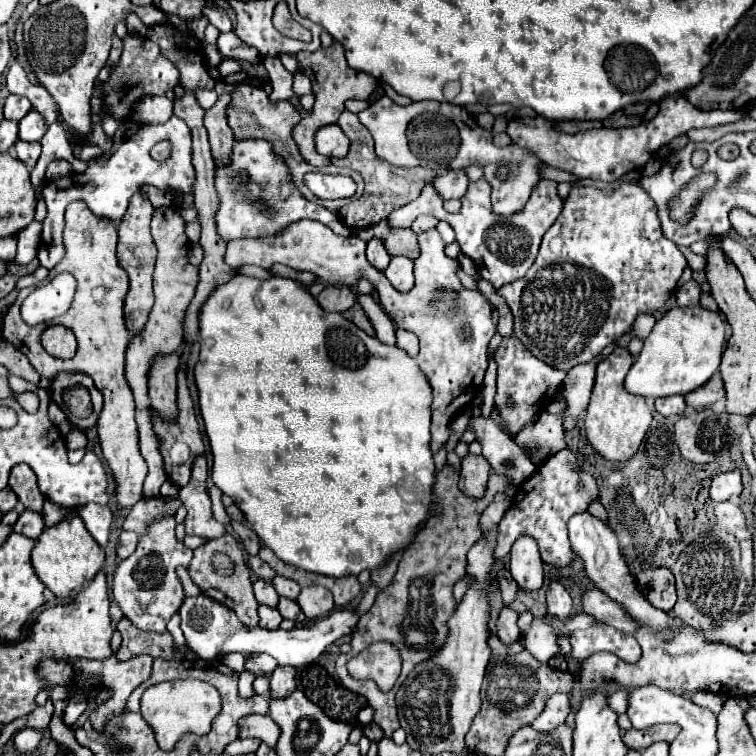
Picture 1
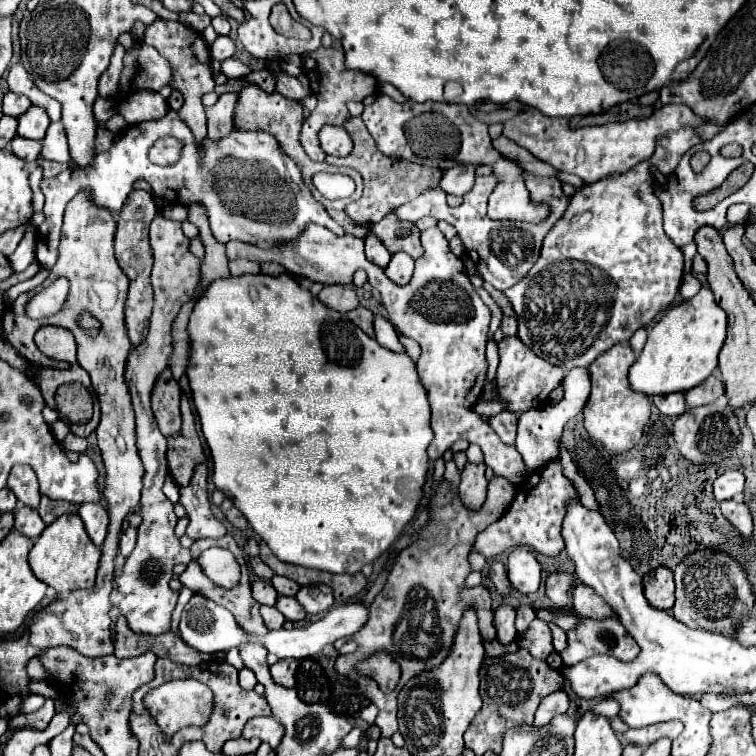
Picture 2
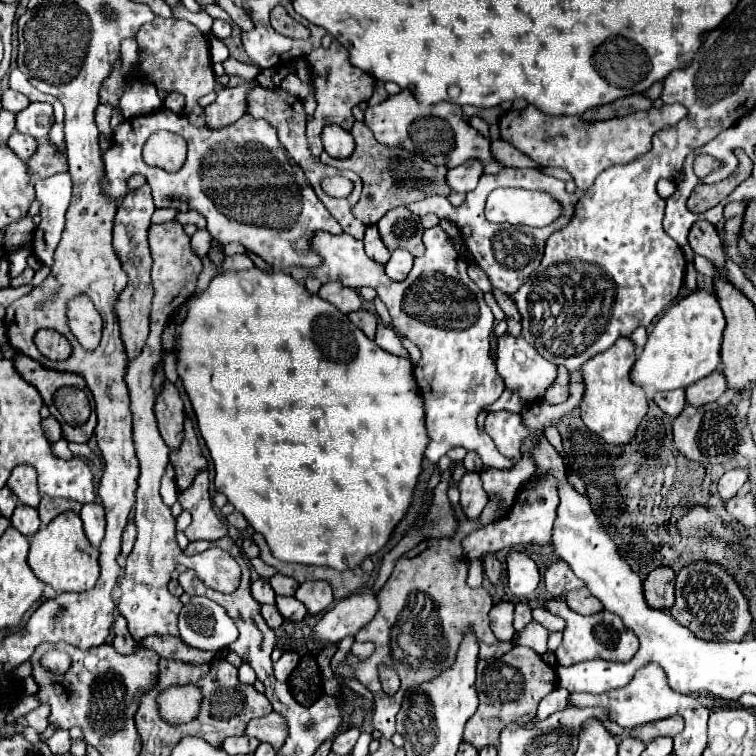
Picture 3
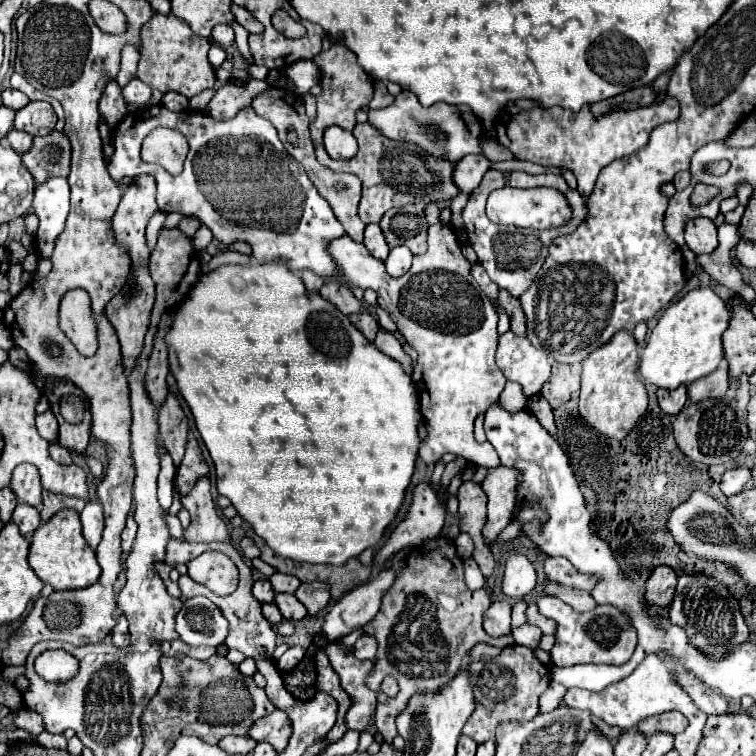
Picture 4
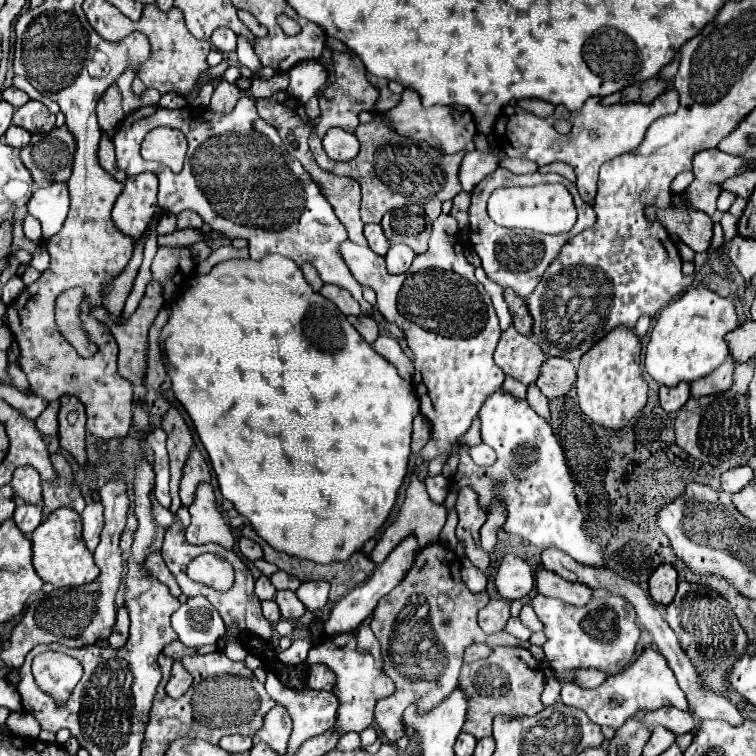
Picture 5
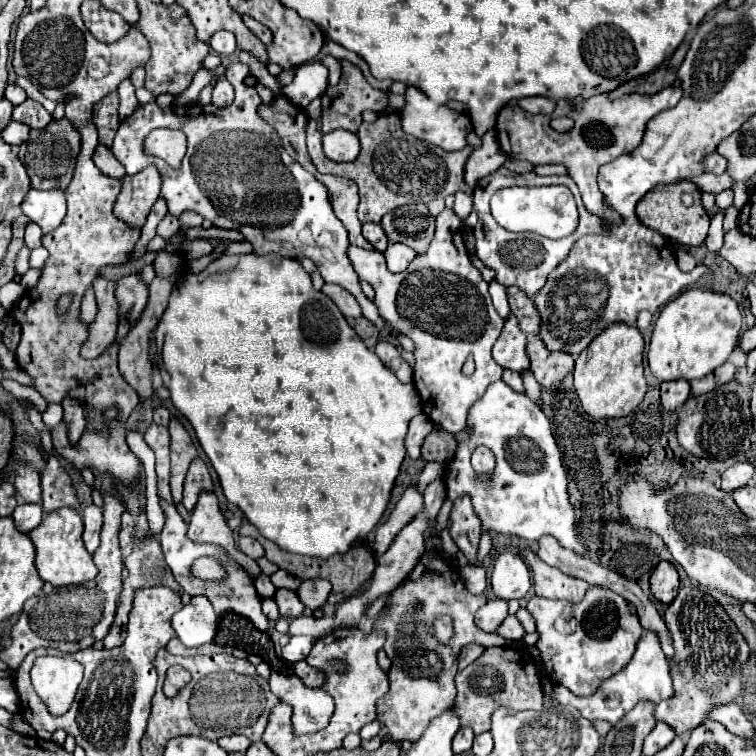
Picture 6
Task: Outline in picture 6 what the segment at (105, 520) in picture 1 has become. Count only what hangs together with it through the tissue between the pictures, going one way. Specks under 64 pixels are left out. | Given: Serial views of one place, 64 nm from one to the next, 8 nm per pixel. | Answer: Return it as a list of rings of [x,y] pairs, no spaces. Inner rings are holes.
[[[86,506],[82,510],[82,520],[84,520],[84,544],[90,554],[96,552],[100,546],[100,530],[102,530],[102,508],[100,506]]]

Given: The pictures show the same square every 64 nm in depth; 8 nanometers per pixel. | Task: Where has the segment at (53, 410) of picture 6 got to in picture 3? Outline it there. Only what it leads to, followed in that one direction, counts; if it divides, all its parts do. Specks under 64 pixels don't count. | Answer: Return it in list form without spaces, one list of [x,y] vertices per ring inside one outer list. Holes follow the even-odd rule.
[[[50,416],[50,418],[42,420],[42,428],[44,428],[44,432],[46,432],[46,438],[48,438],[48,440],[58,442],[58,440],[62,438],[62,426],[60,426],[60,422],[58,422],[54,416]]]

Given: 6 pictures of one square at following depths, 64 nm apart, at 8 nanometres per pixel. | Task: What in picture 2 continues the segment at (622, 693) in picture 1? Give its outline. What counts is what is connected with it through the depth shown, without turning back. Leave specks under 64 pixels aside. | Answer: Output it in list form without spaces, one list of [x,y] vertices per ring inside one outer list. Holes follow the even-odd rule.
[[[598,698],[596,700],[598,704],[596,706],[592,706],[598,714],[604,714],[604,716],[608,716],[608,718],[614,718],[617,716],[620,710],[618,700],[614,700],[614,698]]]

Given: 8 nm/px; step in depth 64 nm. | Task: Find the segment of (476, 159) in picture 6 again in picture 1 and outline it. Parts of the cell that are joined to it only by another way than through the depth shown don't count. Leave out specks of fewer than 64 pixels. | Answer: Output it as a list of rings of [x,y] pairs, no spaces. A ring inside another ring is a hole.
[[[448,170],[446,174],[434,178],[432,186],[436,186],[436,192],[442,196],[442,200],[462,198],[468,188],[468,178],[464,170]]]

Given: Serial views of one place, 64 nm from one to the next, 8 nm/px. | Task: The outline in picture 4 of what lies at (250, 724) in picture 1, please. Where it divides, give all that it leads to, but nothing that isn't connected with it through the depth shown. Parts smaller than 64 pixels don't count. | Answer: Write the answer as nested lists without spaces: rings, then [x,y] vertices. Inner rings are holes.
[[[274,710],[272,714],[256,720],[248,734],[256,742],[270,742],[276,752],[282,752],[286,748],[290,732],[292,732],[292,726],[290,726],[290,720],[288,720],[286,712]]]

